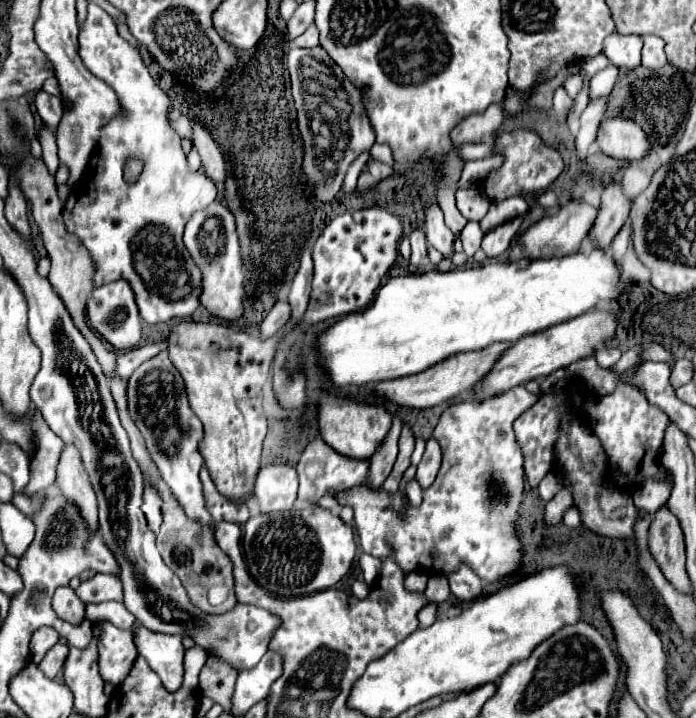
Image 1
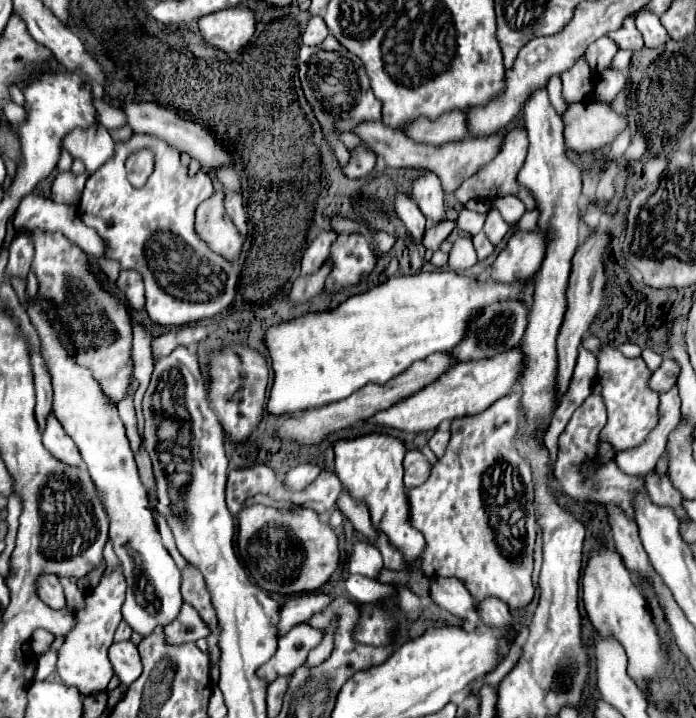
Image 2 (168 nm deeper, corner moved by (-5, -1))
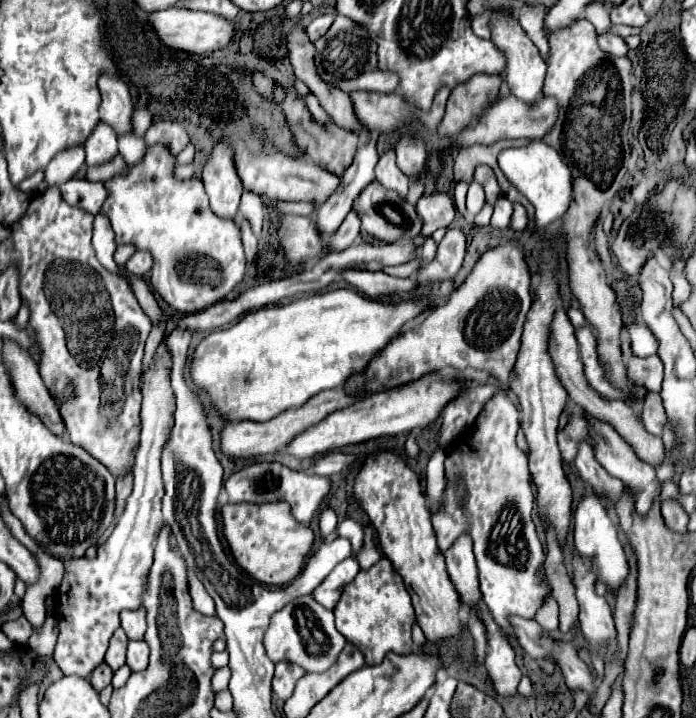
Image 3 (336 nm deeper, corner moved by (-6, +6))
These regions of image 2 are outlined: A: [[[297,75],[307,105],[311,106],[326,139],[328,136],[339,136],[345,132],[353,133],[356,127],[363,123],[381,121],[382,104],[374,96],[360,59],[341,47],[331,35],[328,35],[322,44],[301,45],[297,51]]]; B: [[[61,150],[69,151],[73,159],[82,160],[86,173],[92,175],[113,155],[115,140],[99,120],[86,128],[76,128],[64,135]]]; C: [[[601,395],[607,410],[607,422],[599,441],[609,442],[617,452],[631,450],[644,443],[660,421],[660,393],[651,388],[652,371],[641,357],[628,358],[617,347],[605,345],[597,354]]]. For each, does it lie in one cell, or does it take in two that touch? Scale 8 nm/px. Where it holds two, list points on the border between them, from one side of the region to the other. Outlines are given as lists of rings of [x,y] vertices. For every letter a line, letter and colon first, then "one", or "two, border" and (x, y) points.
A: one
B: one
C: one

